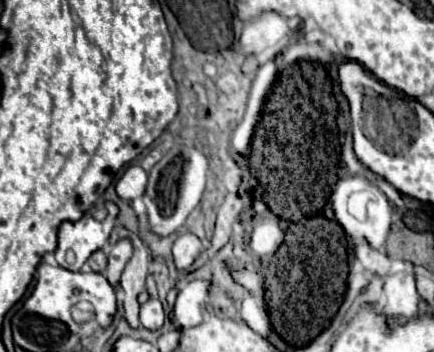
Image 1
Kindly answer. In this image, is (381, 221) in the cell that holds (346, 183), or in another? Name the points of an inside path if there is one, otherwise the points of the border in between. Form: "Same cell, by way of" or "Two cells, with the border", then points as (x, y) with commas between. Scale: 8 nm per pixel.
Same cell, by way of (372, 190), (381, 215)

